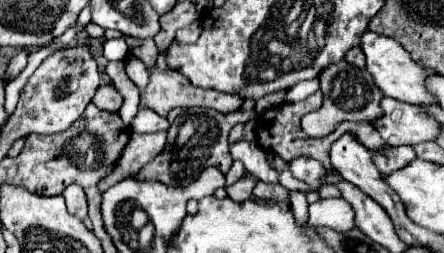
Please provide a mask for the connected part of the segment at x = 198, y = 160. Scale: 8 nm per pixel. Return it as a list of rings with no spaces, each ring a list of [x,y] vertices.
[[[186,109],[186,113],[182,113],[170,125],[166,149],[154,161],[150,161],[150,165],[146,165],[142,173],[138,173],[138,179],[160,181],[164,185],[174,187],[174,185],[190,185],[190,181],[194,181],[194,177],[198,177],[198,173],[202,173],[202,169],[206,167],[218,167],[222,173],[228,173],[232,165],[232,155],[228,149],[228,133],[234,125],[248,123],[250,119],[254,119],[254,115],[256,111],[234,111],[222,115],[214,109]]]

